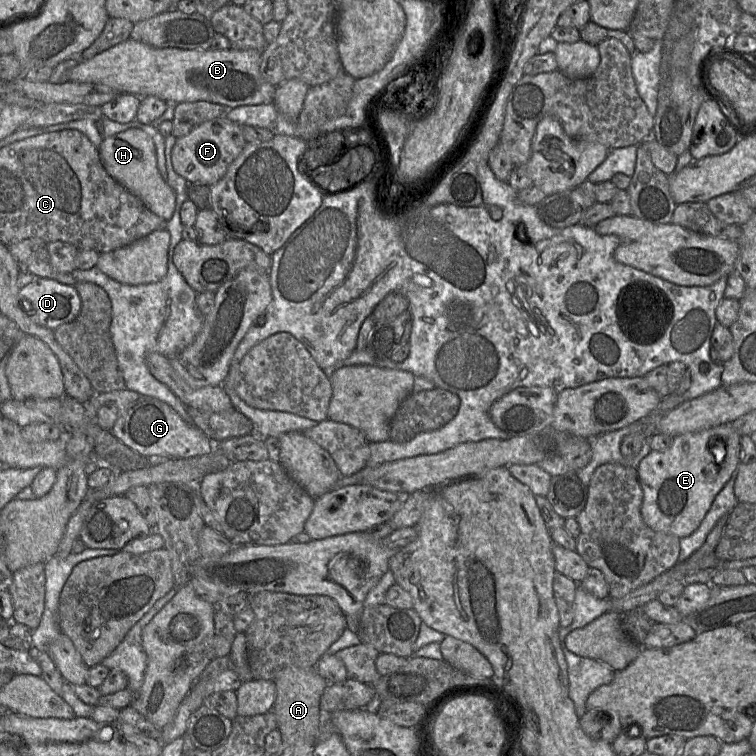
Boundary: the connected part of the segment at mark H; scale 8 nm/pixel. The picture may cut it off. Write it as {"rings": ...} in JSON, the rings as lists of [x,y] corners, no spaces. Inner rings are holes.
{"rings":[[[137,128],[127,129],[103,139],[98,151],[105,170],[115,181],[141,199],[154,214],[167,221],[172,217],[175,193],[158,170],[156,148],[147,133]]]}

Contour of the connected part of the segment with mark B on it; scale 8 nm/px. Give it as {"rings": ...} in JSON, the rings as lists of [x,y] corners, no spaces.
{"rings":[[[128,39],[91,59],[84,60],[66,72],[66,80],[80,83],[106,85],[118,93],[136,95],[140,98],[154,96],[176,103],[206,101],[226,106],[228,109],[273,103],[276,87],[268,83],[260,73],[262,51],[247,50],[193,50],[180,48],[155,48]]]}

